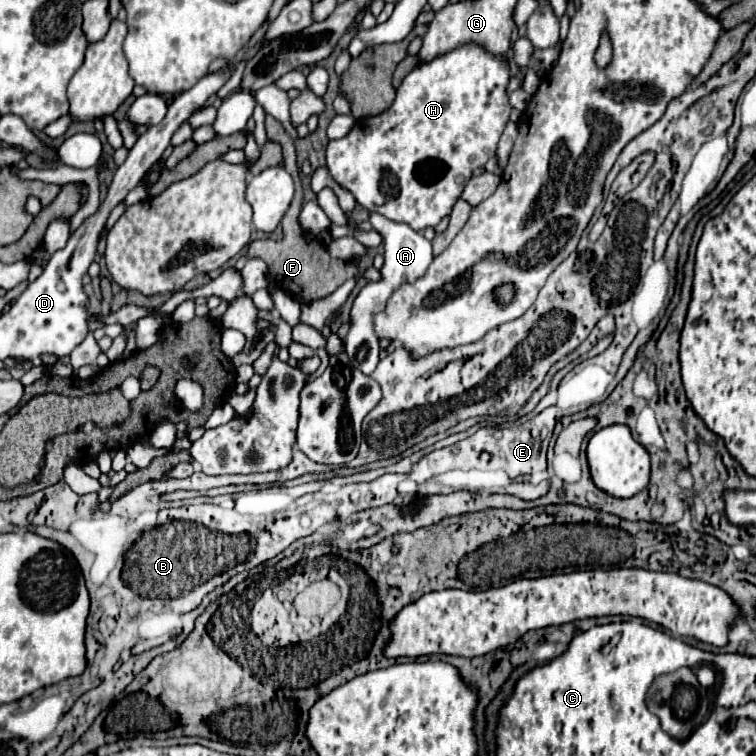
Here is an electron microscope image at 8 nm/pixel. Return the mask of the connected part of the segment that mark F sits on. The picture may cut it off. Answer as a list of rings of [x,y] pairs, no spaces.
[[[267,116],[265,128],[267,128],[267,138],[275,140],[275,142],[279,142],[283,146],[283,166],[285,166],[285,170],[295,180],[295,198],[293,198],[293,202],[291,202],[291,206],[285,212],[285,218],[281,222],[281,226],[283,226],[283,240],[281,242],[275,242],[271,238],[253,240],[249,244],[249,248],[247,248],[247,258],[261,258],[261,260],[265,260],[267,266],[269,266],[271,280],[275,282],[275,286],[291,292],[301,302],[313,302],[313,300],[319,300],[319,298],[325,298],[325,296],[333,294],[345,280],[353,278],[359,272],[359,268],[353,262],[333,258],[315,238],[311,238],[307,232],[301,230],[297,216],[299,216],[301,204],[303,204],[303,190],[301,190],[299,168],[297,168],[297,162],[295,162],[293,140],[291,140],[291,136],[283,130],[283,126],[273,116]]]

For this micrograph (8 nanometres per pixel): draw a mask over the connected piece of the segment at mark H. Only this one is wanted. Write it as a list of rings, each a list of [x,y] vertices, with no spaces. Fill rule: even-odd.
[[[465,44],[429,64],[419,64],[401,82],[395,102],[385,112],[357,120],[345,138],[329,142],[327,168],[333,180],[345,186],[369,212],[379,212],[393,222],[405,222],[419,232],[427,226],[437,226],[443,216],[451,214],[471,172],[495,156],[499,136],[511,112],[505,94],[507,84],[509,66],[475,44]]]

